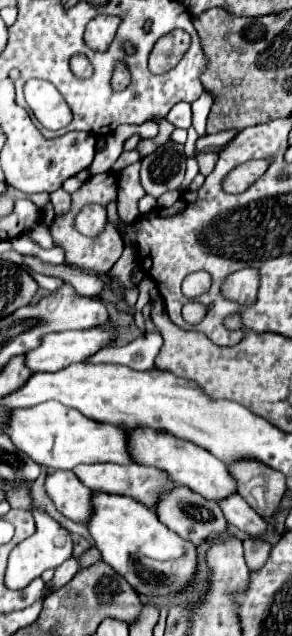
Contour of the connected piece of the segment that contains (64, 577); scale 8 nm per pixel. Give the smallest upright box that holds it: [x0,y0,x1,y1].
[44,556,80,596]

